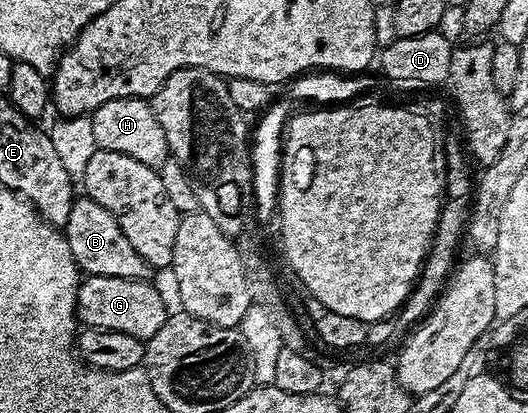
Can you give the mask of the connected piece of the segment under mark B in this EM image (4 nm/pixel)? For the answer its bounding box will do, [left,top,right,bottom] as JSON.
[64,197,151,279]

